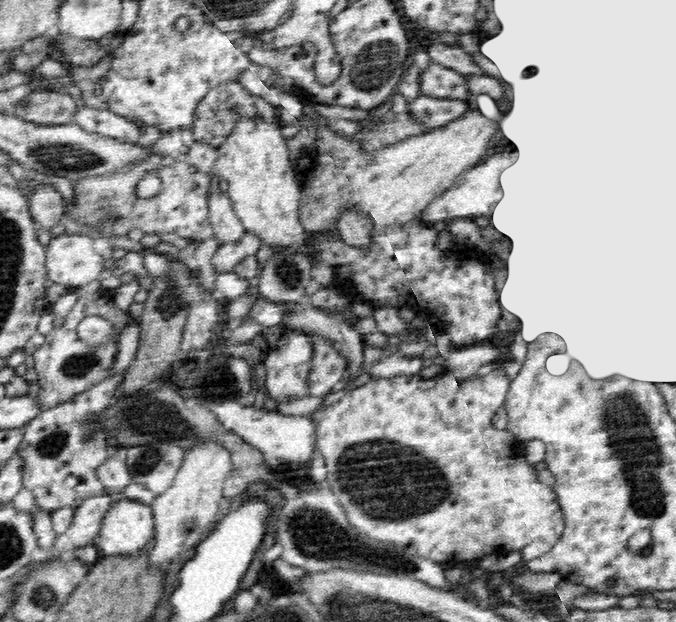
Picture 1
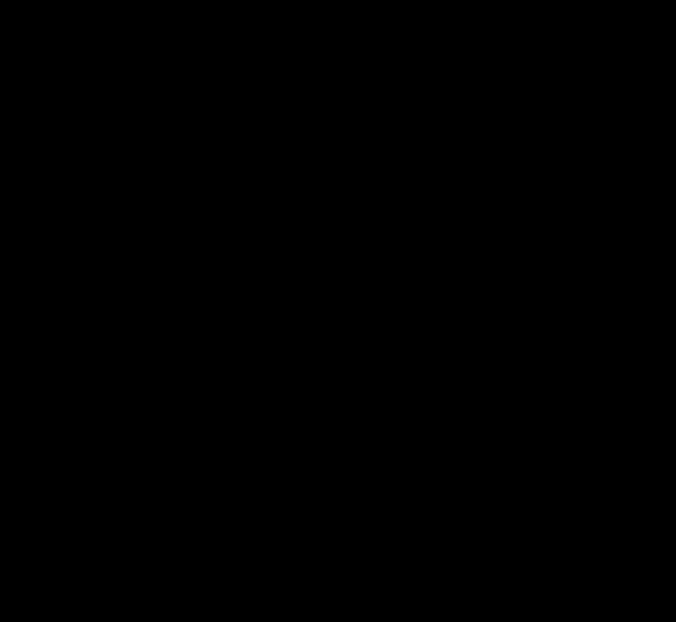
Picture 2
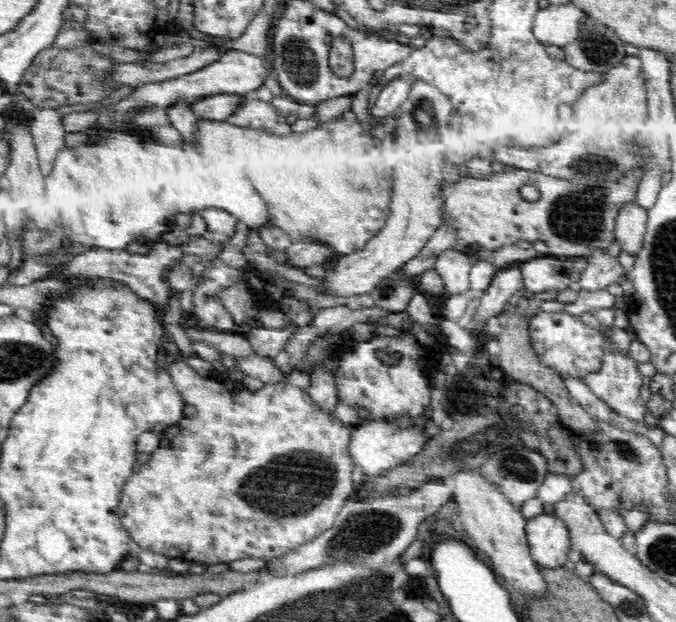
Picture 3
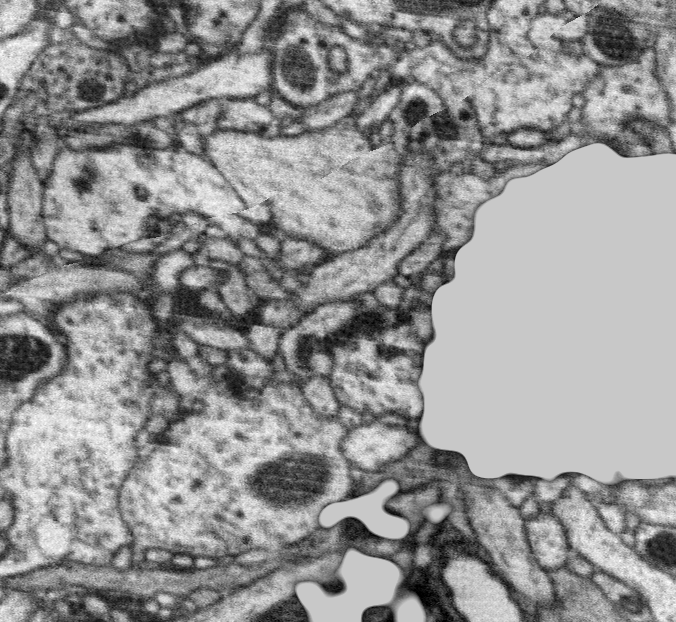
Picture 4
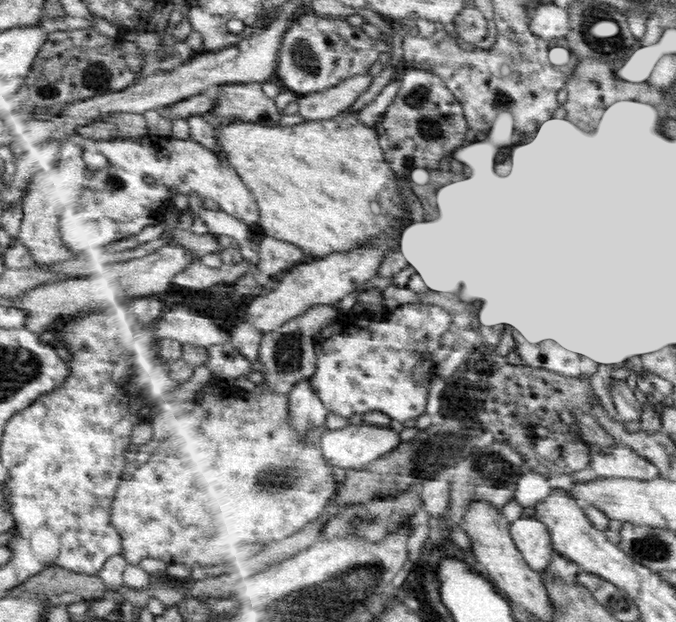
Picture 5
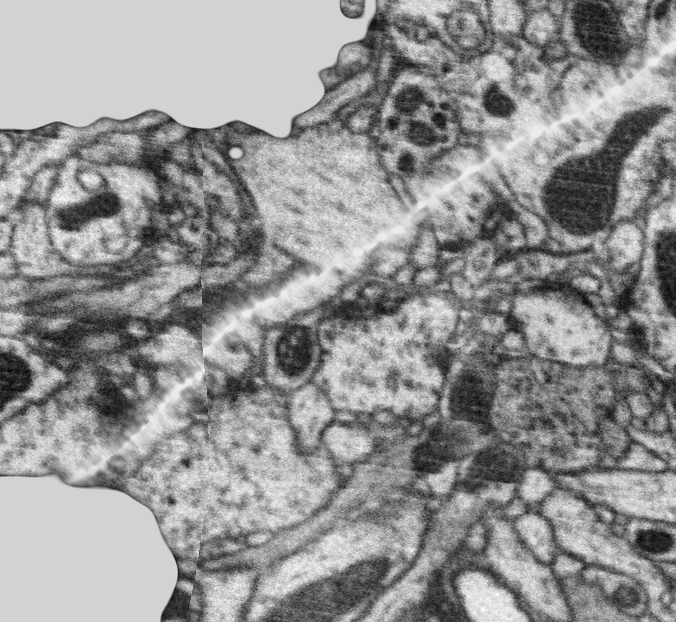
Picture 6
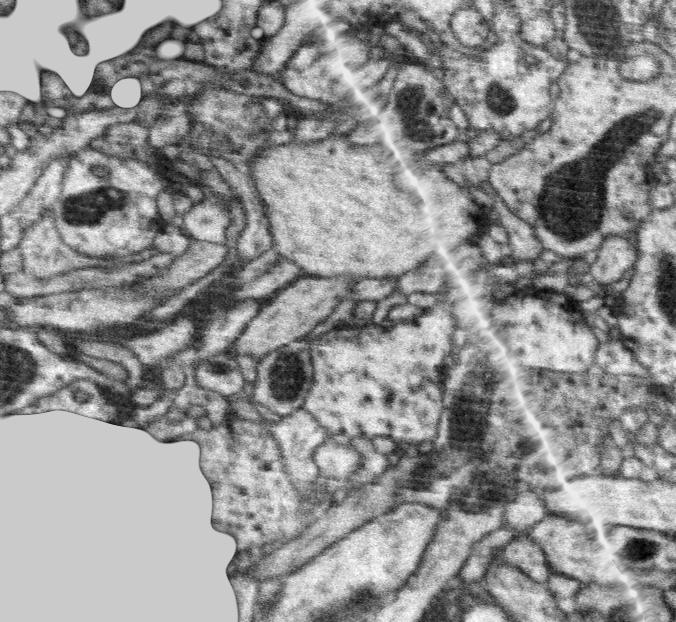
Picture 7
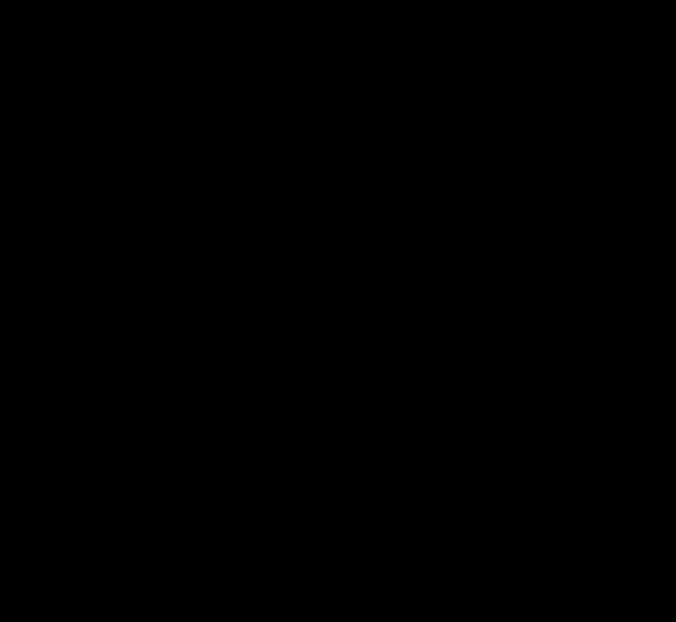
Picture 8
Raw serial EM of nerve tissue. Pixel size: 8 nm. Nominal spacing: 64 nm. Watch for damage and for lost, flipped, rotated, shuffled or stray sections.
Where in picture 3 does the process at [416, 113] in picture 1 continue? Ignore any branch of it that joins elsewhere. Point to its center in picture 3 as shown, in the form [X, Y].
[218, 107]

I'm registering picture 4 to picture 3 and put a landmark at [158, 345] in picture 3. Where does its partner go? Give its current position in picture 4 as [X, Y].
[159, 341]

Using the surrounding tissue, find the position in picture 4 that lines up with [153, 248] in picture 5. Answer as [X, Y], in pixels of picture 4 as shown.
[165, 250]

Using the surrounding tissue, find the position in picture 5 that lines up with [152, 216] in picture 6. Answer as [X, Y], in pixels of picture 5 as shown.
[156, 195]

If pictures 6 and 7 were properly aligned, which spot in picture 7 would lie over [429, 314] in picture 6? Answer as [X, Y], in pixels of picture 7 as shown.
[425, 334]

